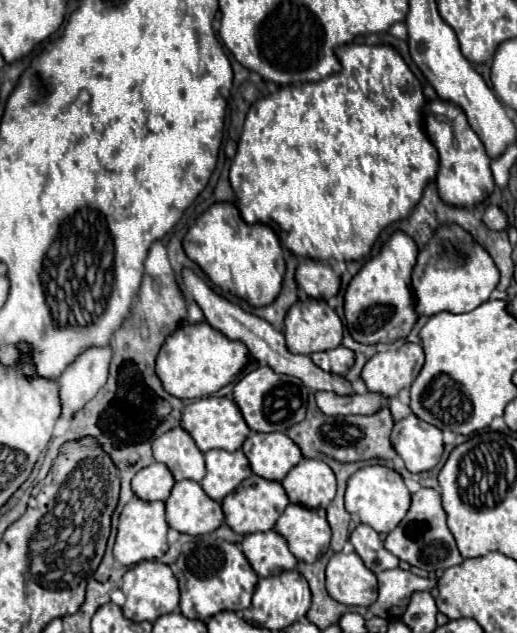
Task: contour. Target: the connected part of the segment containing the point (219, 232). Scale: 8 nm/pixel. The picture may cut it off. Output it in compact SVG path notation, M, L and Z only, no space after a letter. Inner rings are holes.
M219 202L203 212L185 234L183 250L213 284L237 294L251 306L271 304L281 290L285 260L277 234L265 224L245 224L235 204Z

